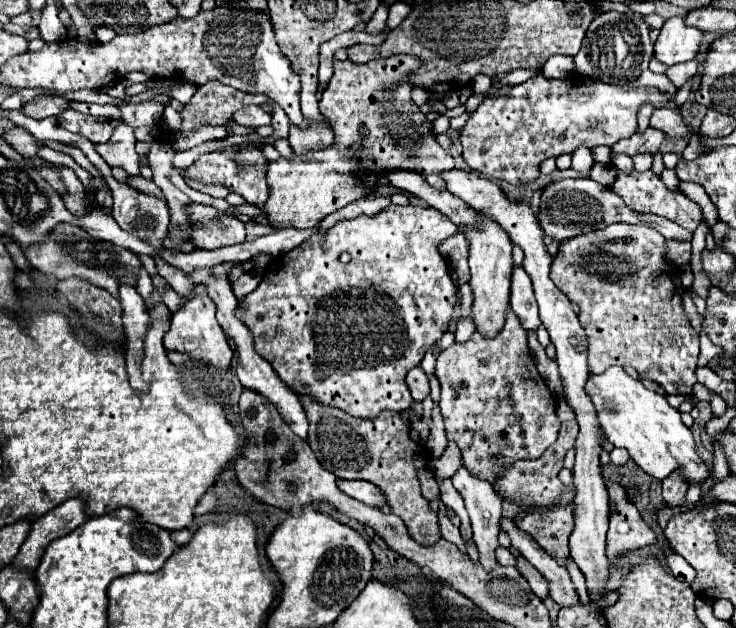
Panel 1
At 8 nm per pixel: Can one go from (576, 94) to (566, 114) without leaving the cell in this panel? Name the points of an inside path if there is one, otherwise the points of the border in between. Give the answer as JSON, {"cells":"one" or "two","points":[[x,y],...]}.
{"cells":"one","points":[[574,107]]}

